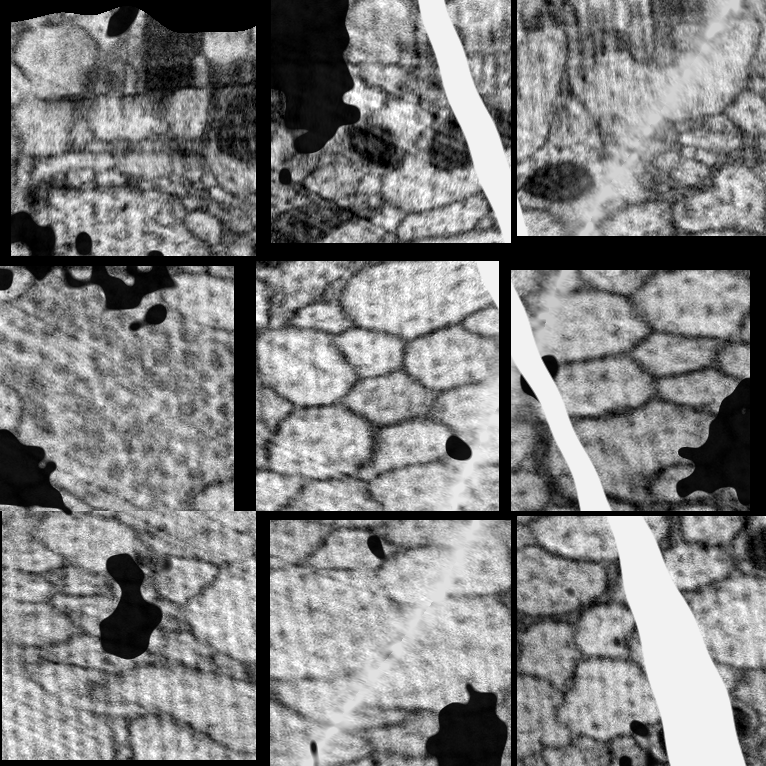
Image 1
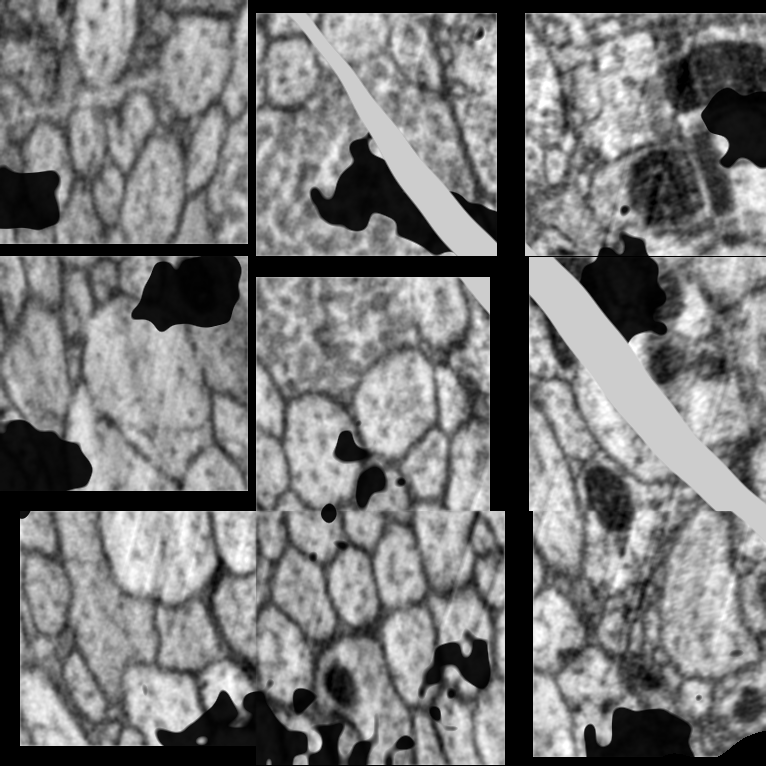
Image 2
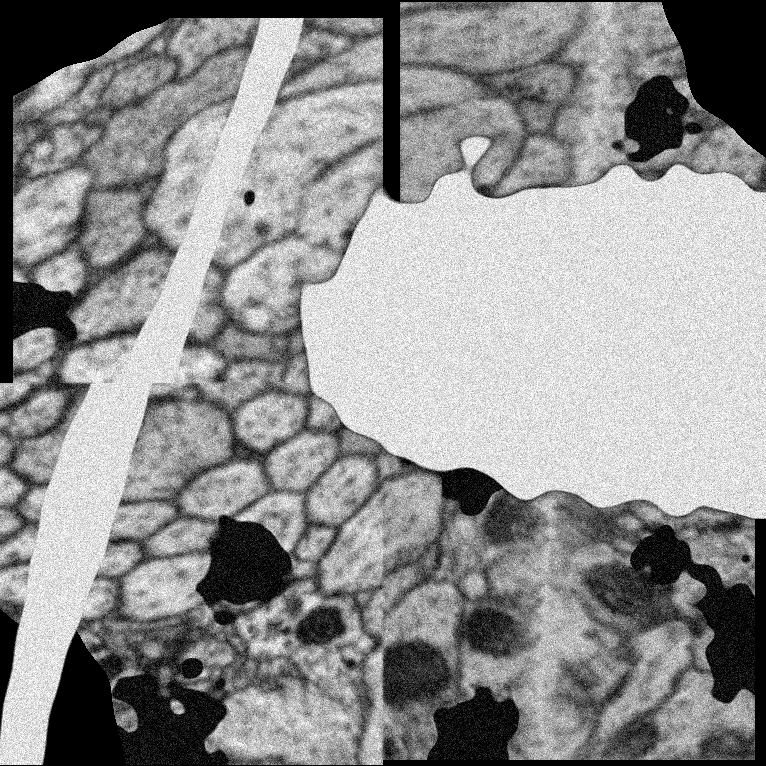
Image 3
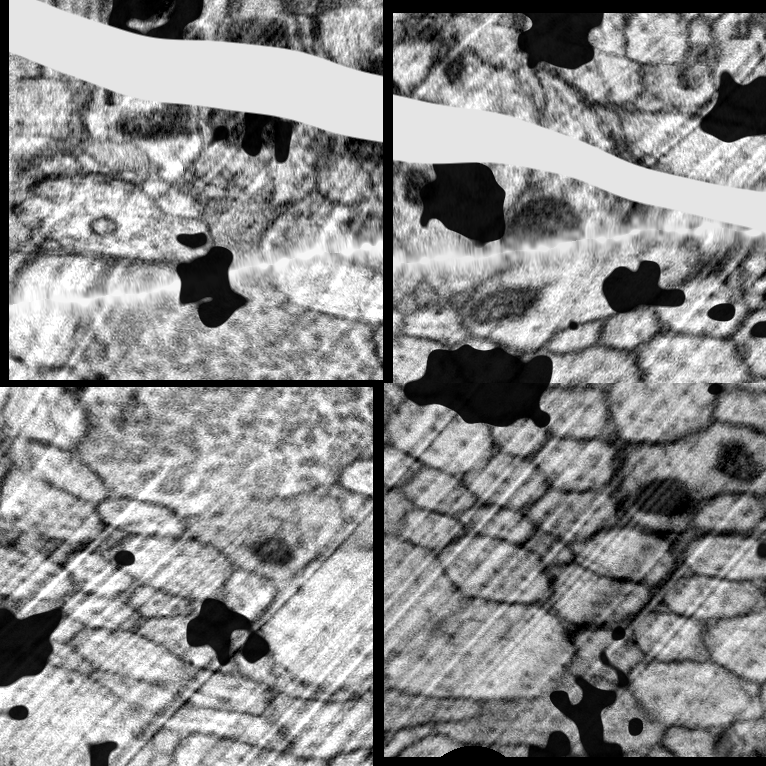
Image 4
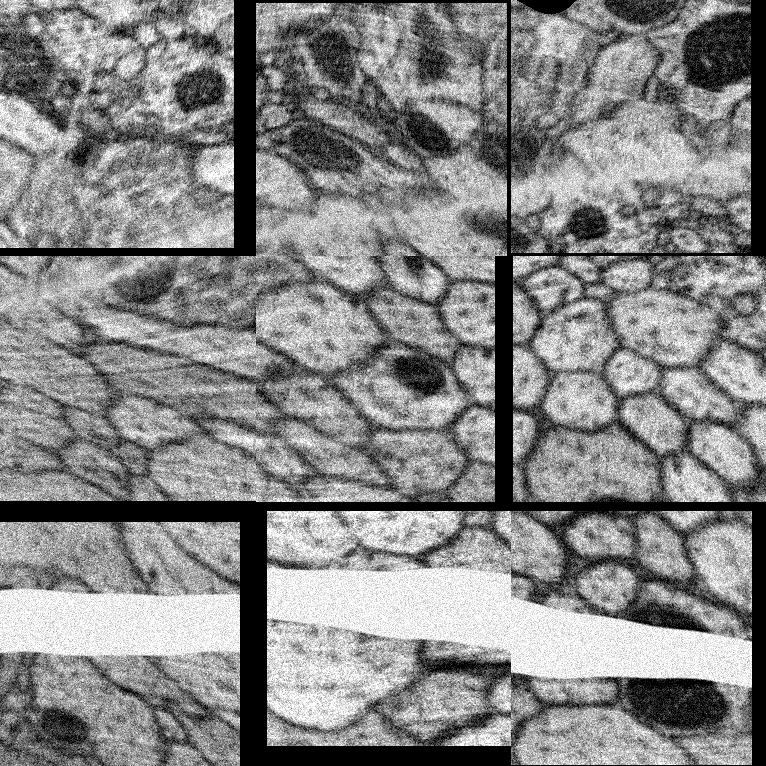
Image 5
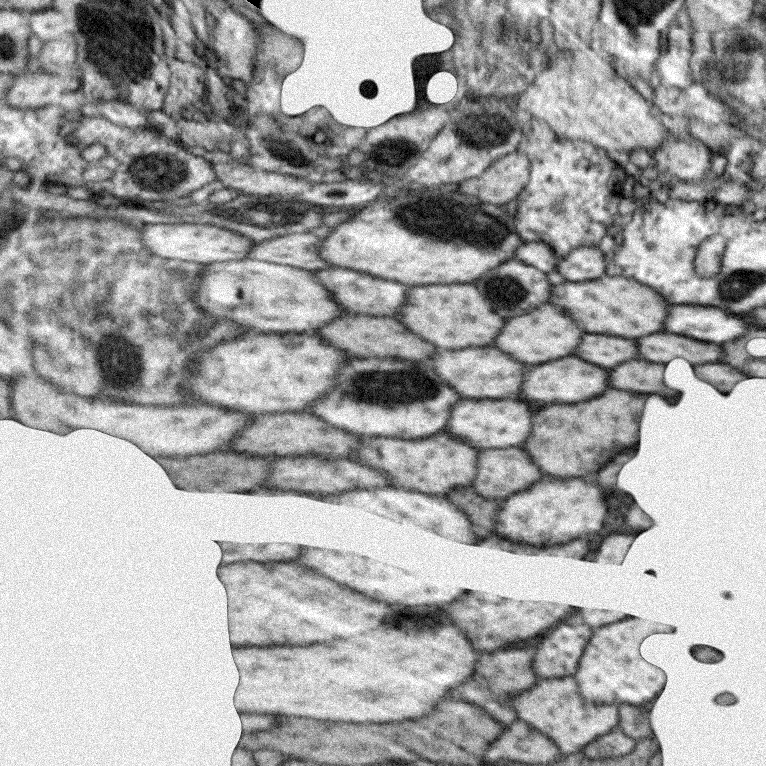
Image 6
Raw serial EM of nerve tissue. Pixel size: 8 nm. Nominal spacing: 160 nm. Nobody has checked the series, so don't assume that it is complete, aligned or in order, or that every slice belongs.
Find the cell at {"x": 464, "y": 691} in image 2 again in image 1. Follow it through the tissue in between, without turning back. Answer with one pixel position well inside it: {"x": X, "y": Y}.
{"x": 571, "y": 328}

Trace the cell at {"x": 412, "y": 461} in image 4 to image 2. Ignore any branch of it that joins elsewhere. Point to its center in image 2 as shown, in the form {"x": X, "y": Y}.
{"x": 262, "y": 405}

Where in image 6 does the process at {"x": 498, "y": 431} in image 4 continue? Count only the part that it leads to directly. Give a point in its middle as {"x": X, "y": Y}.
{"x": 404, "y": 400}

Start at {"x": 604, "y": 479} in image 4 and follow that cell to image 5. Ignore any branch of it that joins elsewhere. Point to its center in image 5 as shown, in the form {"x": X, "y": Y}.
{"x": 485, "y": 435}

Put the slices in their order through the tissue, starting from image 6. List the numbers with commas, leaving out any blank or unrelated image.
6, 5, 3, 1, 2, 4

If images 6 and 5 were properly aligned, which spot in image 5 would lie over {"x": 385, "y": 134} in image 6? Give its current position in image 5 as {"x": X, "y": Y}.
{"x": 422, "y": 115}

